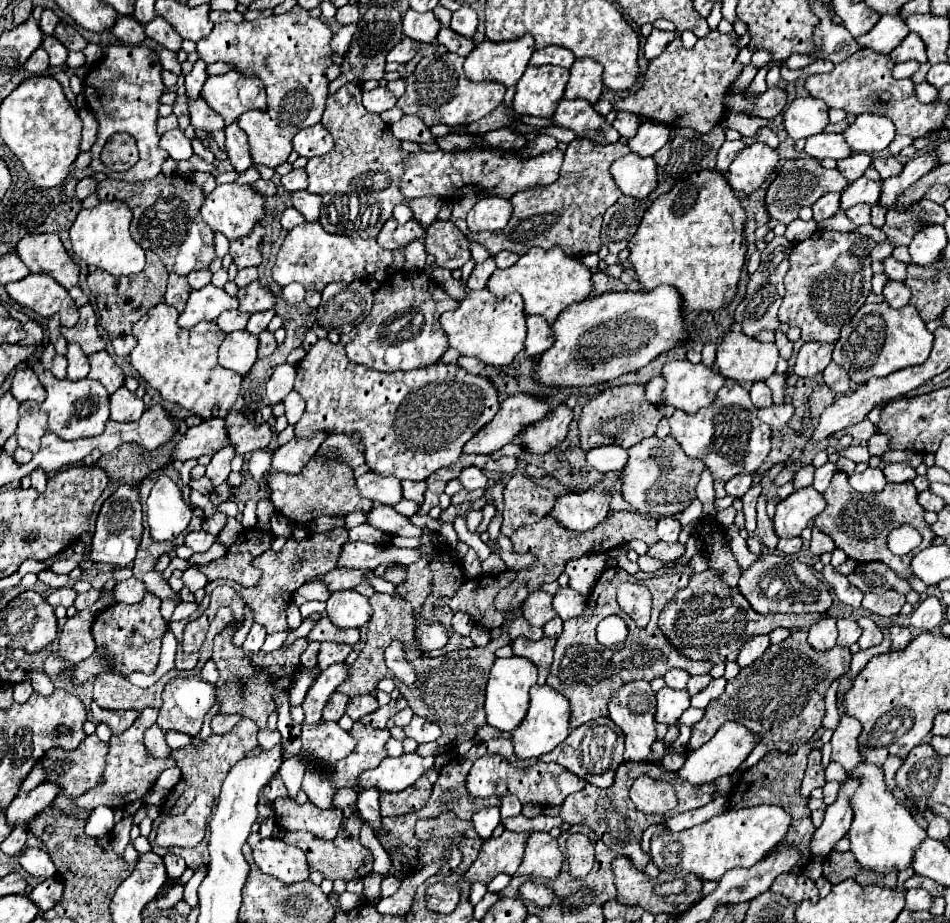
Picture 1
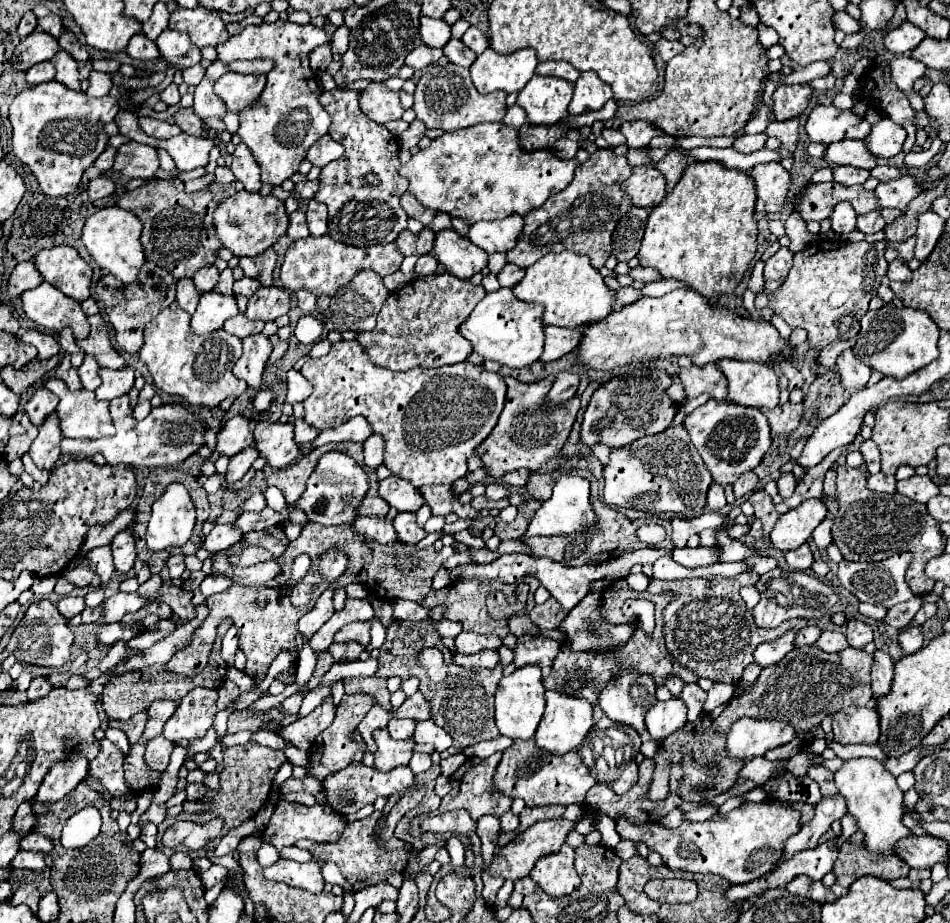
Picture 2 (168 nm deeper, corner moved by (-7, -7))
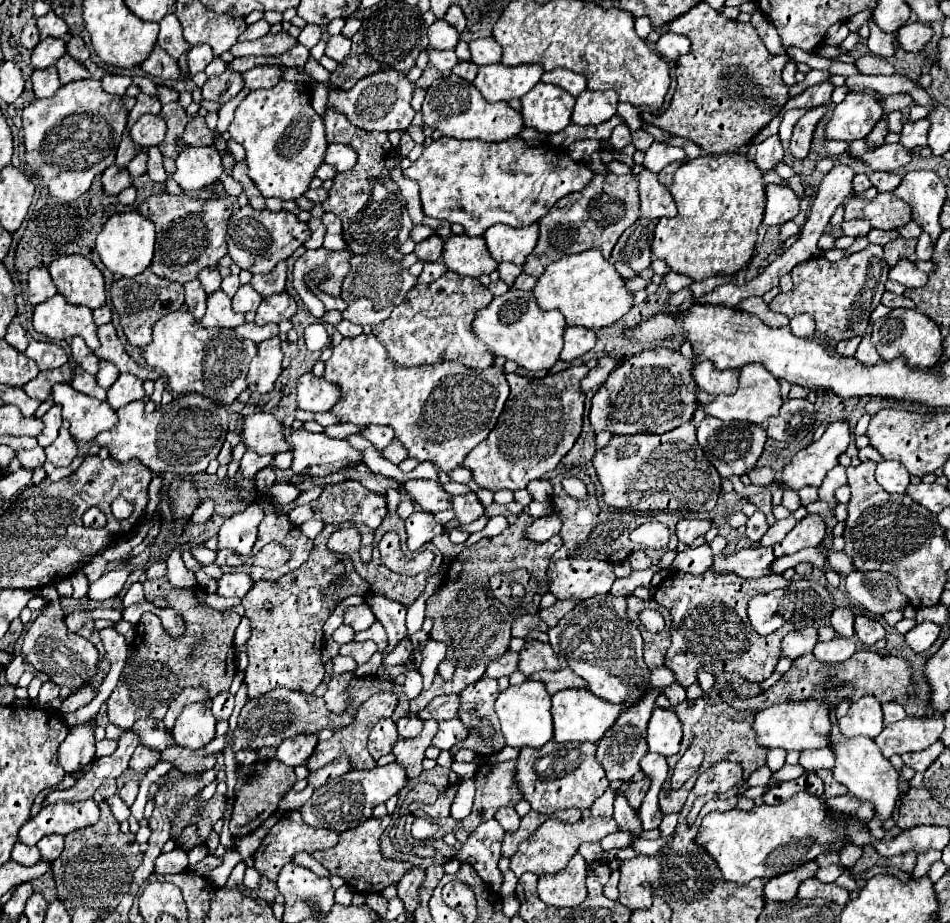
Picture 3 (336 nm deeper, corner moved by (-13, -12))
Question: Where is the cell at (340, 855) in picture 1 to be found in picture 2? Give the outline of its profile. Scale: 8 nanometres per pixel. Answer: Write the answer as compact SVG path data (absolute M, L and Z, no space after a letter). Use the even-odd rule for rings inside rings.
M374 811L370 817L366 819L360 819L360 821L352 821L346 825L342 837L336 841L336 843L316 843L316 841L308 841L308 839L300 839L296 843L296 847L300 849L306 849L310 851L312 855L316 857L322 857L326 861L332 861L340 867L342 875L352 883L354 891L360 891L368 885L374 885L374 883L380 883L380 881L386 881L392 873L396 871L404 871L406 863L408 863L408 851L406 851L406 845L404 841L398 841L394 837L388 837L384 839L382 837L382 847L376 843L376 839L372 837L372 831L380 819L380 811ZM404 865L404 867L402 867Z

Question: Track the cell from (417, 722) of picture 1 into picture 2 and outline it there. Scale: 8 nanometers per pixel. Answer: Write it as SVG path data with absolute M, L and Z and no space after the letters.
M432 719L418 721L414 739L416 739L416 743L432 743L436 747L436 751L440 751L440 753L452 745L452 737L442 727L438 727Z

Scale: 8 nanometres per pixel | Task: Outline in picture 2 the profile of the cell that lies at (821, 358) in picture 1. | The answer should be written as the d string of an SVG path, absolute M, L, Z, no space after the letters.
M850 339L850 341L834 341L834 343L830 343L830 345L824 347L822 353L818 355L818 359L816 359L818 365L822 365L822 367L826 367L826 369L834 369L838 355L840 355L844 349L852 347L852 345L854 345L854 339Z

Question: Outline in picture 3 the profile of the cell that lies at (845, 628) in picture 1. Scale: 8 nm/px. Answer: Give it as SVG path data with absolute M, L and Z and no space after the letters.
M856 616L856 636L864 646L872 646L874 642L884 638L884 626L878 620L872 620L868 616Z

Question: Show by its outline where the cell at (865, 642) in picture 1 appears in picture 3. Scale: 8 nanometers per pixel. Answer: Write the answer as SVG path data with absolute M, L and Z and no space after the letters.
M896 700L882 704L882 710L884 710L884 724L886 726L892 724L892 722L898 722L902 718L906 718L906 710Z

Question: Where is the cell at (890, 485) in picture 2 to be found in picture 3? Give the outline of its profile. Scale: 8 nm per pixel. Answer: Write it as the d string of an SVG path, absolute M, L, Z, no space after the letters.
M882 460L876 466L876 480L886 492L904 494L910 484L910 474L906 468L894 460Z

